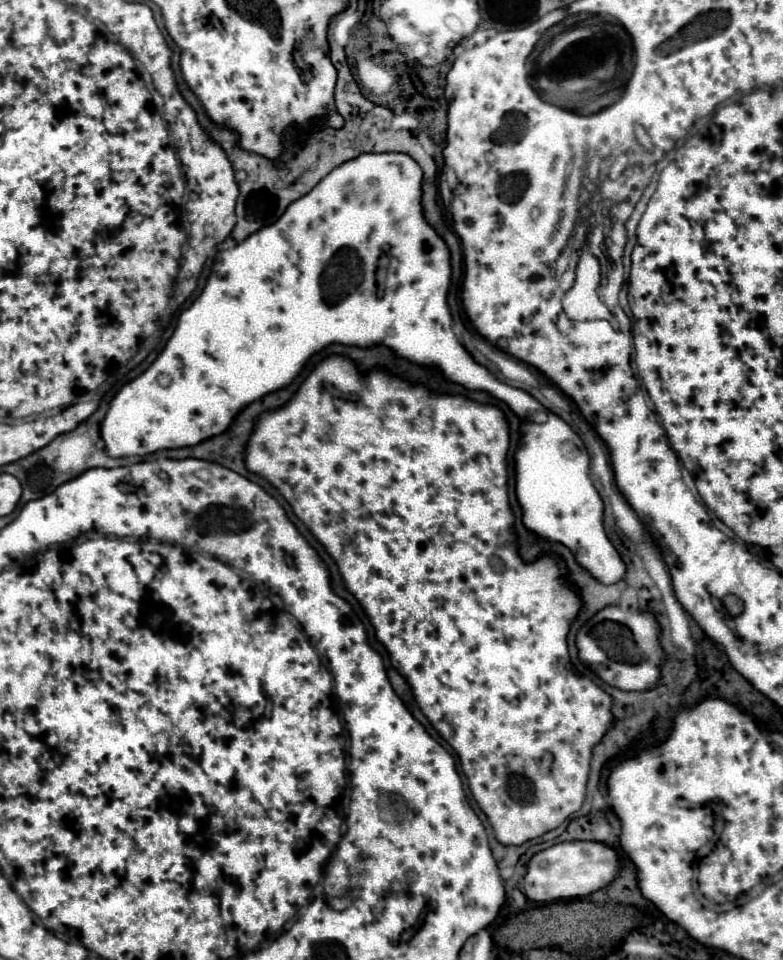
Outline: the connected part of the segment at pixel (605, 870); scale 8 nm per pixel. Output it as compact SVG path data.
M570 841L556 843L528 861L528 869L522 883L522 893L536 903L548 903L558 899L578 899L586 897L598 889L610 885L620 869L618 853L602 843L592 841Z

